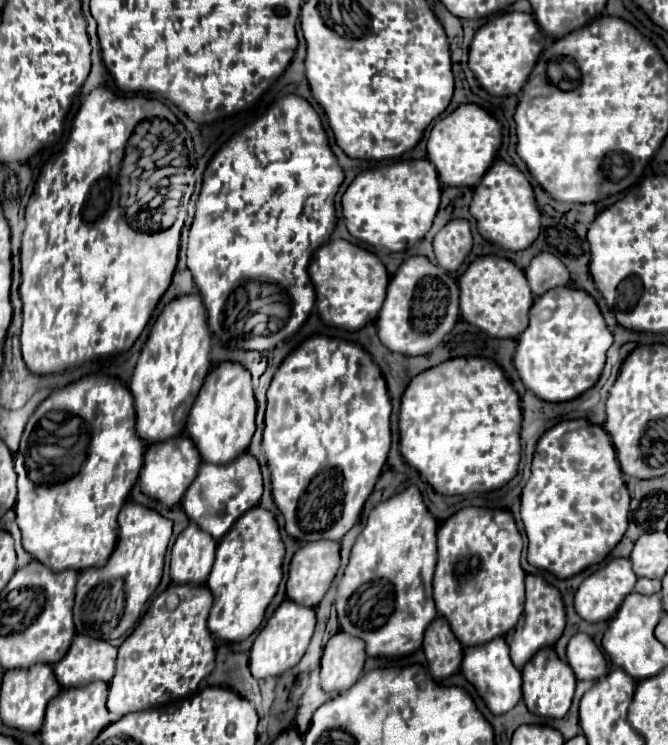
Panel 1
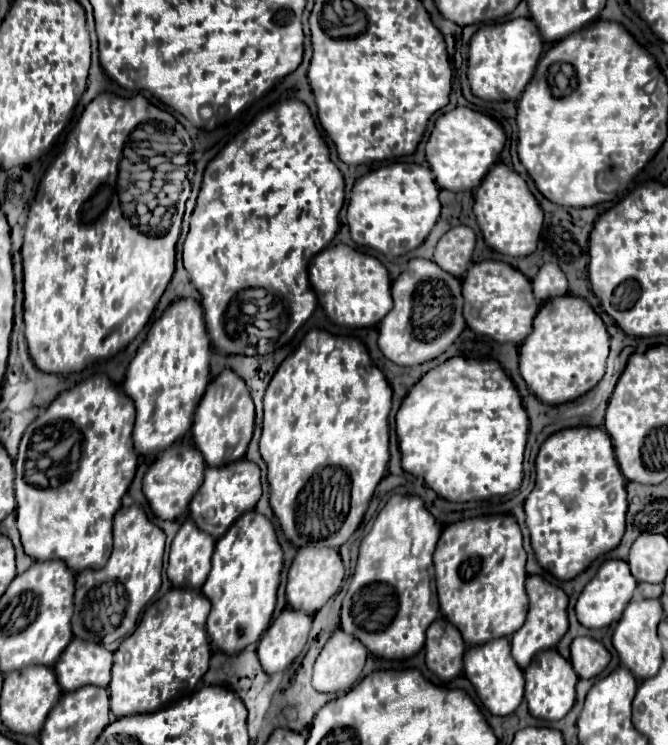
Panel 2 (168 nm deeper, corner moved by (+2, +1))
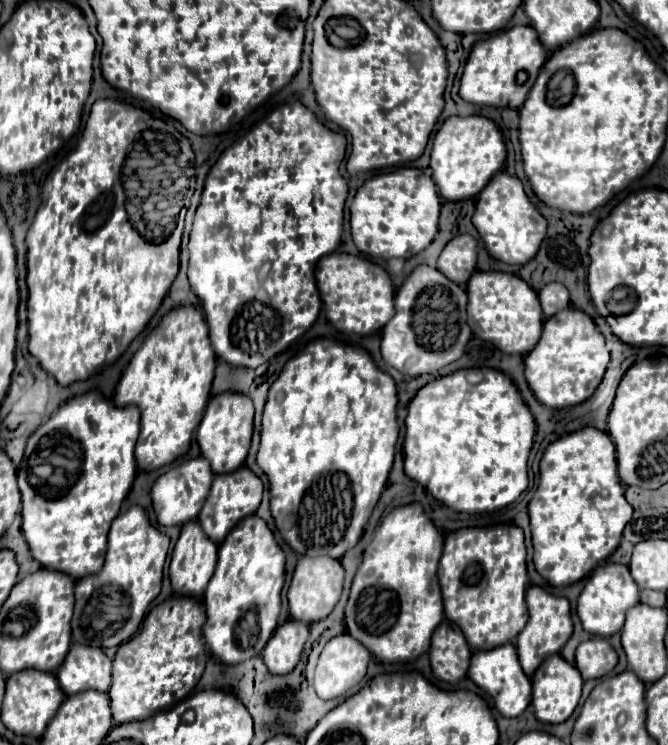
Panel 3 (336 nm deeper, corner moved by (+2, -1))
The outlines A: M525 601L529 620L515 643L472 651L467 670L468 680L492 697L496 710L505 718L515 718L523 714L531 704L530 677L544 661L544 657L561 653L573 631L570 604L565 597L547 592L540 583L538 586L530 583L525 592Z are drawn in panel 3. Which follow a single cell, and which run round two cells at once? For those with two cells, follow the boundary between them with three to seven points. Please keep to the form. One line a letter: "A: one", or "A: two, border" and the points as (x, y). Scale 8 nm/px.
A: two, border (515, 643), (514, 647), (521, 670), (529, 678)

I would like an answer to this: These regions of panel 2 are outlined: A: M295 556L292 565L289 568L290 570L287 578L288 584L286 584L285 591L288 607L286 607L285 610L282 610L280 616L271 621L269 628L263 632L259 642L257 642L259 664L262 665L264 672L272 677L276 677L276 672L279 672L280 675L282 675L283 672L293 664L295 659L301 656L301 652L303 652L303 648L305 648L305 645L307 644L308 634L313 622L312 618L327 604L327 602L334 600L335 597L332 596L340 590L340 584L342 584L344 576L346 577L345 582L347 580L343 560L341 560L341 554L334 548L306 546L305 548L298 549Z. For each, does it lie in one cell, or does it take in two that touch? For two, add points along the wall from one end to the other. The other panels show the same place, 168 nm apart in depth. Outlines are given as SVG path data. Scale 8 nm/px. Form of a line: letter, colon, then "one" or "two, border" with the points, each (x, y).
A: two, border (288, 606), (301, 611), (313, 616)

